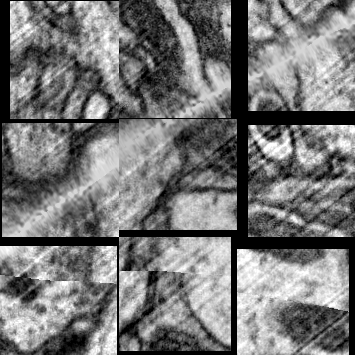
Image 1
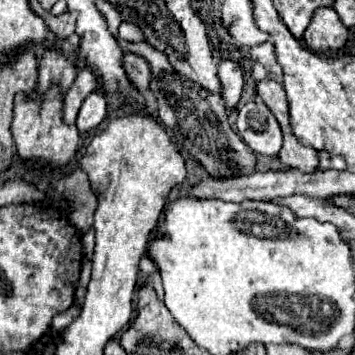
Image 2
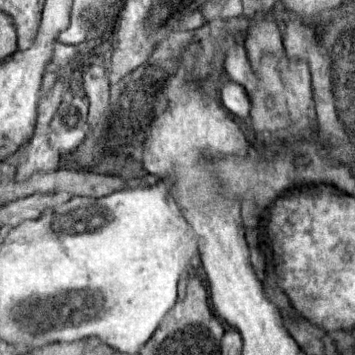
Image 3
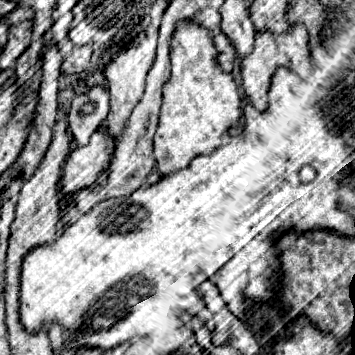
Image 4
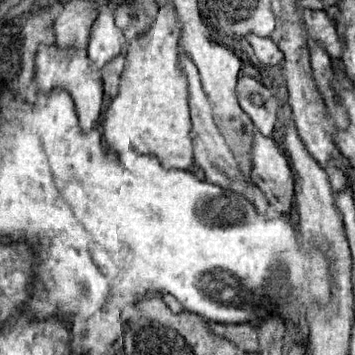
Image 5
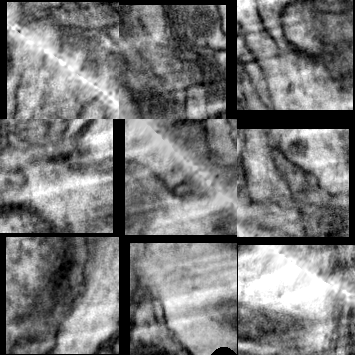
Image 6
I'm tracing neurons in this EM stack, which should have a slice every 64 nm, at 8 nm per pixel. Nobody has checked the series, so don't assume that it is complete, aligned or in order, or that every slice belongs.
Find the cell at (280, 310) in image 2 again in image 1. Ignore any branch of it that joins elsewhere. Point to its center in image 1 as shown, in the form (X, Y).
(217, 253)

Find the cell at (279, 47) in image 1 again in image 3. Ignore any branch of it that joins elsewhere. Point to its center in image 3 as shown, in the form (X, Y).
(60, 55)

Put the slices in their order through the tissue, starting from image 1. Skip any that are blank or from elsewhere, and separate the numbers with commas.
1, 2, 3, 6, 4, 5

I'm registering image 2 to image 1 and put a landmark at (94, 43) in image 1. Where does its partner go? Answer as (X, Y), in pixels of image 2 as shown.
(90, 43)

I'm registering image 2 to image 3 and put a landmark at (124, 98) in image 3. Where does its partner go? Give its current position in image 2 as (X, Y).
(202, 105)

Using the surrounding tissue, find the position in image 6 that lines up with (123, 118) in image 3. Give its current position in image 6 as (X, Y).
(190, 119)

